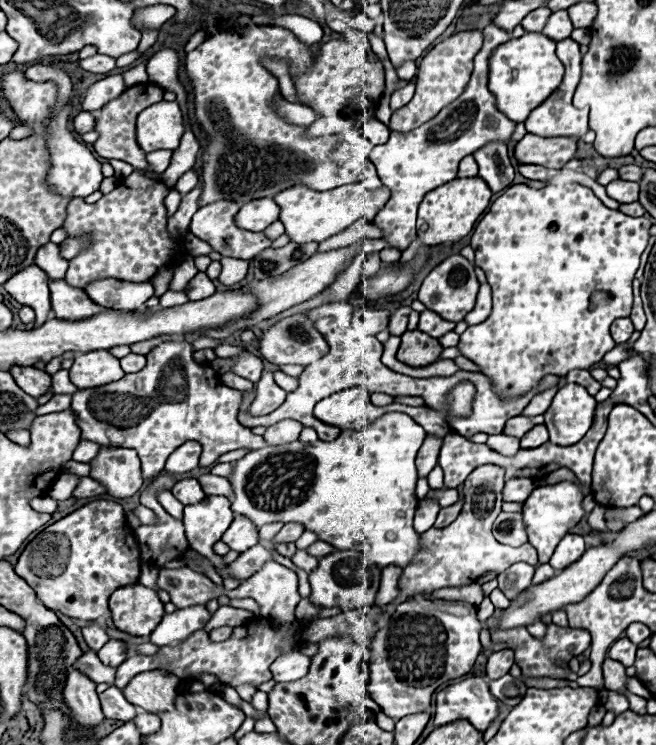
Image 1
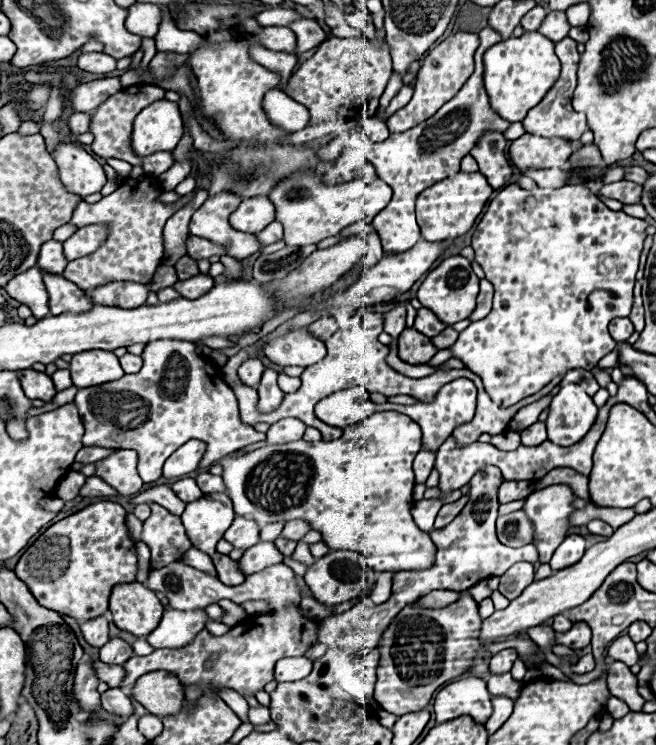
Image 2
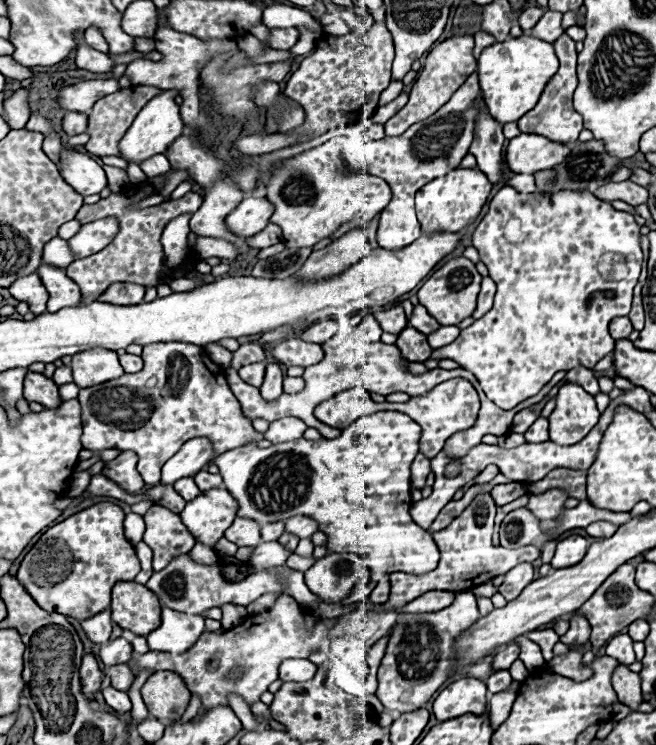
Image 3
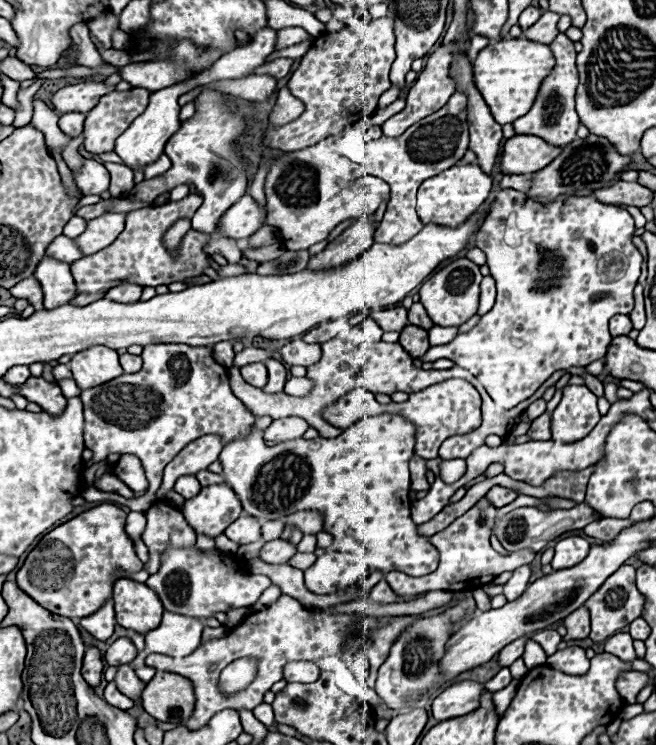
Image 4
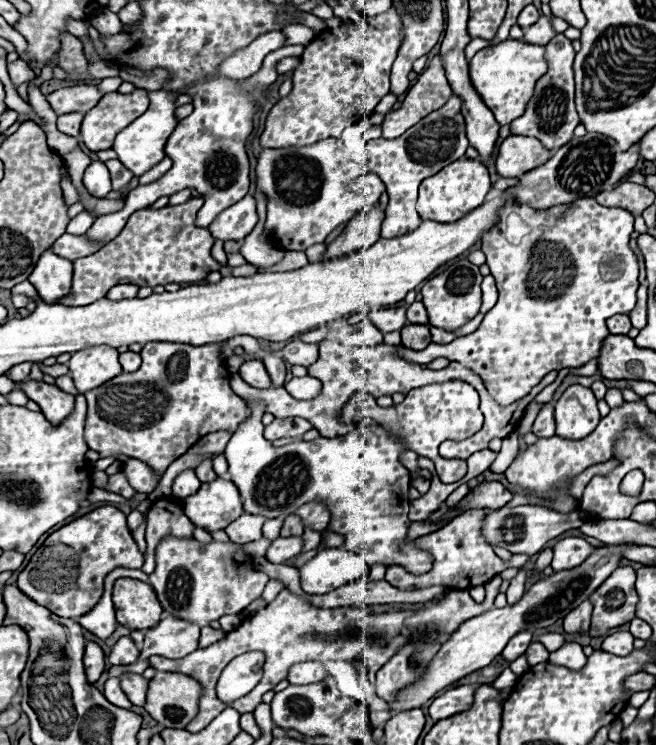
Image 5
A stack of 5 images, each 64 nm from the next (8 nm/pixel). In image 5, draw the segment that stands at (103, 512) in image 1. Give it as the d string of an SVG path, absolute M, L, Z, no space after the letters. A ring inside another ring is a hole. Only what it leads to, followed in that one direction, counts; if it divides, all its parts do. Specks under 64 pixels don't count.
M100 506L52 532L18 574L18 588L52 614L78 618L98 604L104 594L104 578L108 572L114 568L138 570L142 564L144 556L132 540L126 526L126 514L114 506Z

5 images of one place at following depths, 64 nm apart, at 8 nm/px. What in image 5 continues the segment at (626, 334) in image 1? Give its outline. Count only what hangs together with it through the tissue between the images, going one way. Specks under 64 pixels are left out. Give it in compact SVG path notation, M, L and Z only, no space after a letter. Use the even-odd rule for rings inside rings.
M612 316L612 318L608 318L610 334L628 334L630 328L632 328L632 324L630 324L628 316Z

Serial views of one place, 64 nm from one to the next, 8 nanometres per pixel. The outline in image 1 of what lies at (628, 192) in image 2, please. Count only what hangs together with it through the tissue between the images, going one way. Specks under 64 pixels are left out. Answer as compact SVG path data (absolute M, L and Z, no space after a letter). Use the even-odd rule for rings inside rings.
M612 180L606 186L606 194L614 198L620 204L630 204L638 200L638 182L628 182L628 180Z

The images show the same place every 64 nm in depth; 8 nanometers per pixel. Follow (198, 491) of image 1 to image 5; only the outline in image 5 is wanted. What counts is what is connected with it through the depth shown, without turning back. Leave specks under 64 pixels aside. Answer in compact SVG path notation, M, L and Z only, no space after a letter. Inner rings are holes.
M186 470L176 476L176 480L172 484L172 494L178 498L184 498L184 496L190 496L192 492L196 492L196 488L200 488L200 480L196 478L196 474L192 470Z

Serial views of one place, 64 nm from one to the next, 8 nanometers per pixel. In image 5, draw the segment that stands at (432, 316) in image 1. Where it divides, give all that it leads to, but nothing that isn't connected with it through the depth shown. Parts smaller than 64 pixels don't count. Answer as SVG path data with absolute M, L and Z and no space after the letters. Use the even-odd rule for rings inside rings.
M414 302L412 306L408 306L406 316L408 316L408 324L428 324L426 308L422 306L422 302Z

